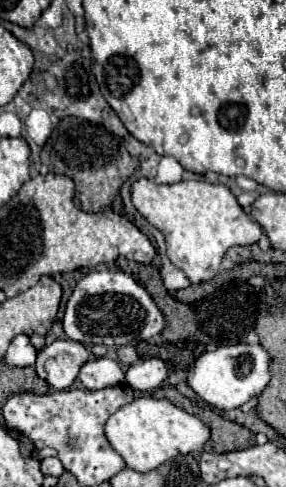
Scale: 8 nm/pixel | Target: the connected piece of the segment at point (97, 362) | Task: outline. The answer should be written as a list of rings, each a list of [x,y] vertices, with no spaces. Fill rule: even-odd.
[[[101,357],[101,359],[91,359],[81,367],[79,381],[83,383],[85,389],[99,391],[105,387],[121,385],[125,381],[125,373],[121,371],[121,367],[115,359]]]

